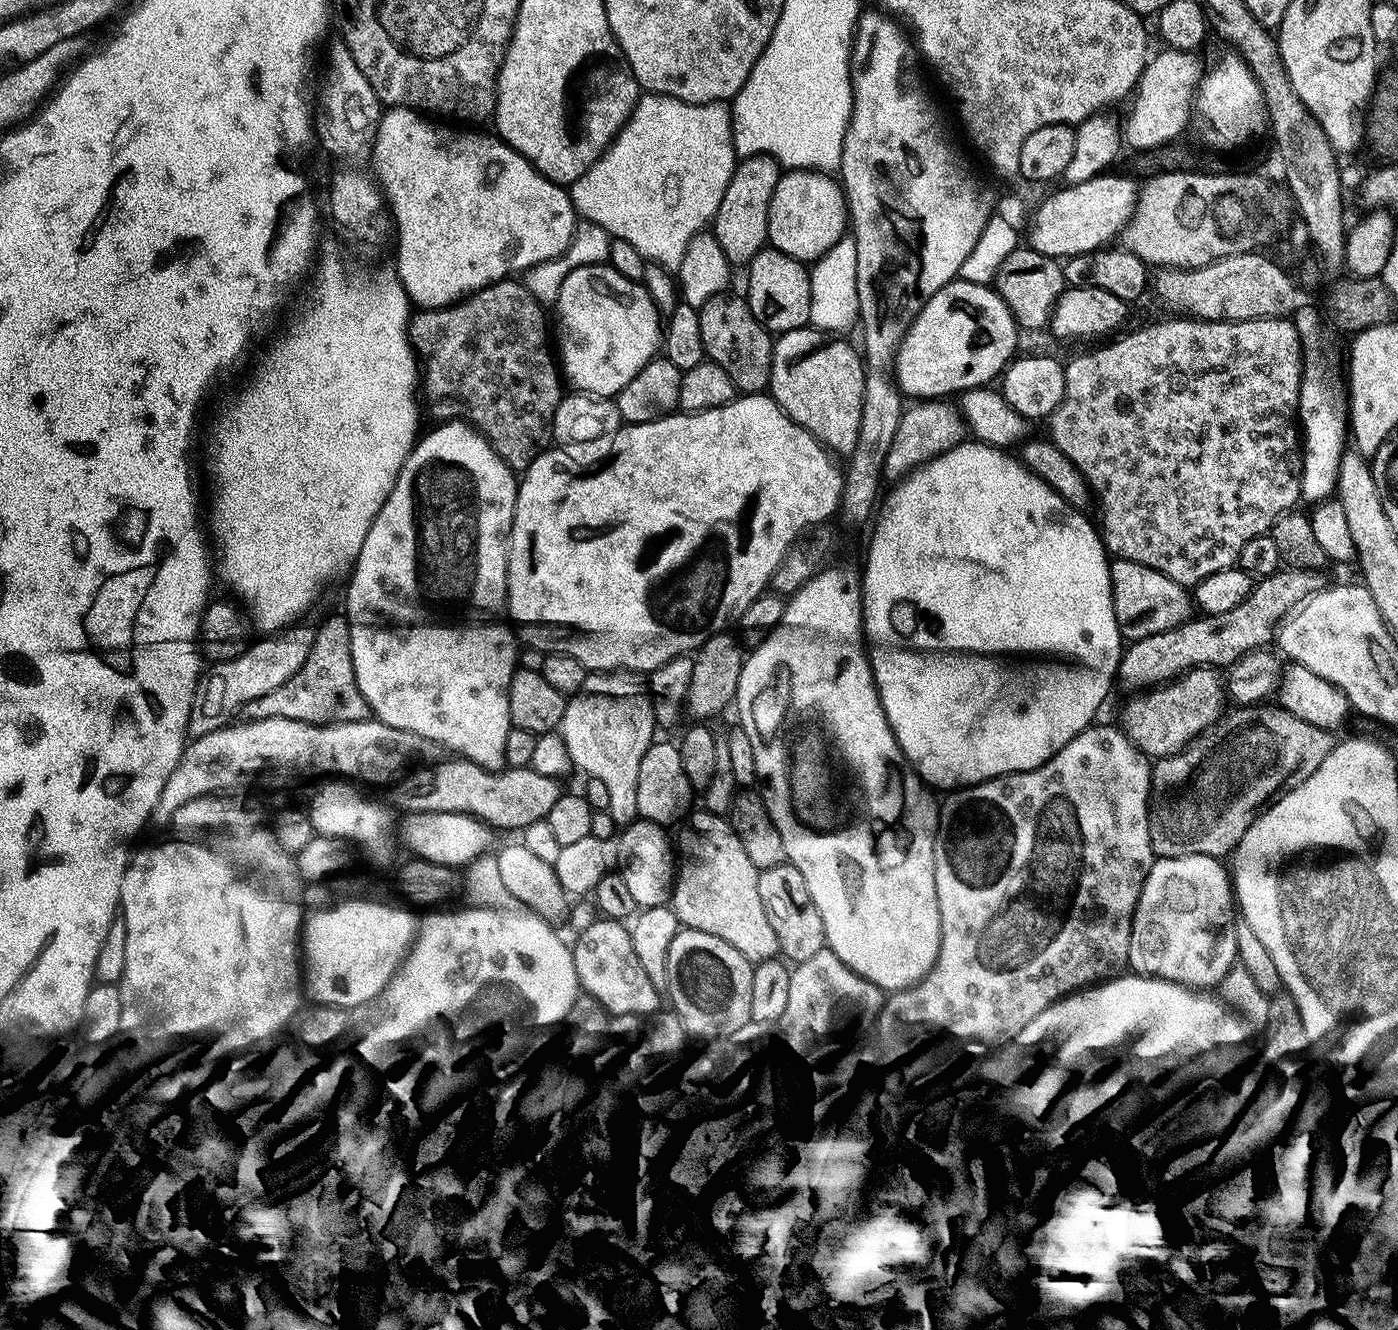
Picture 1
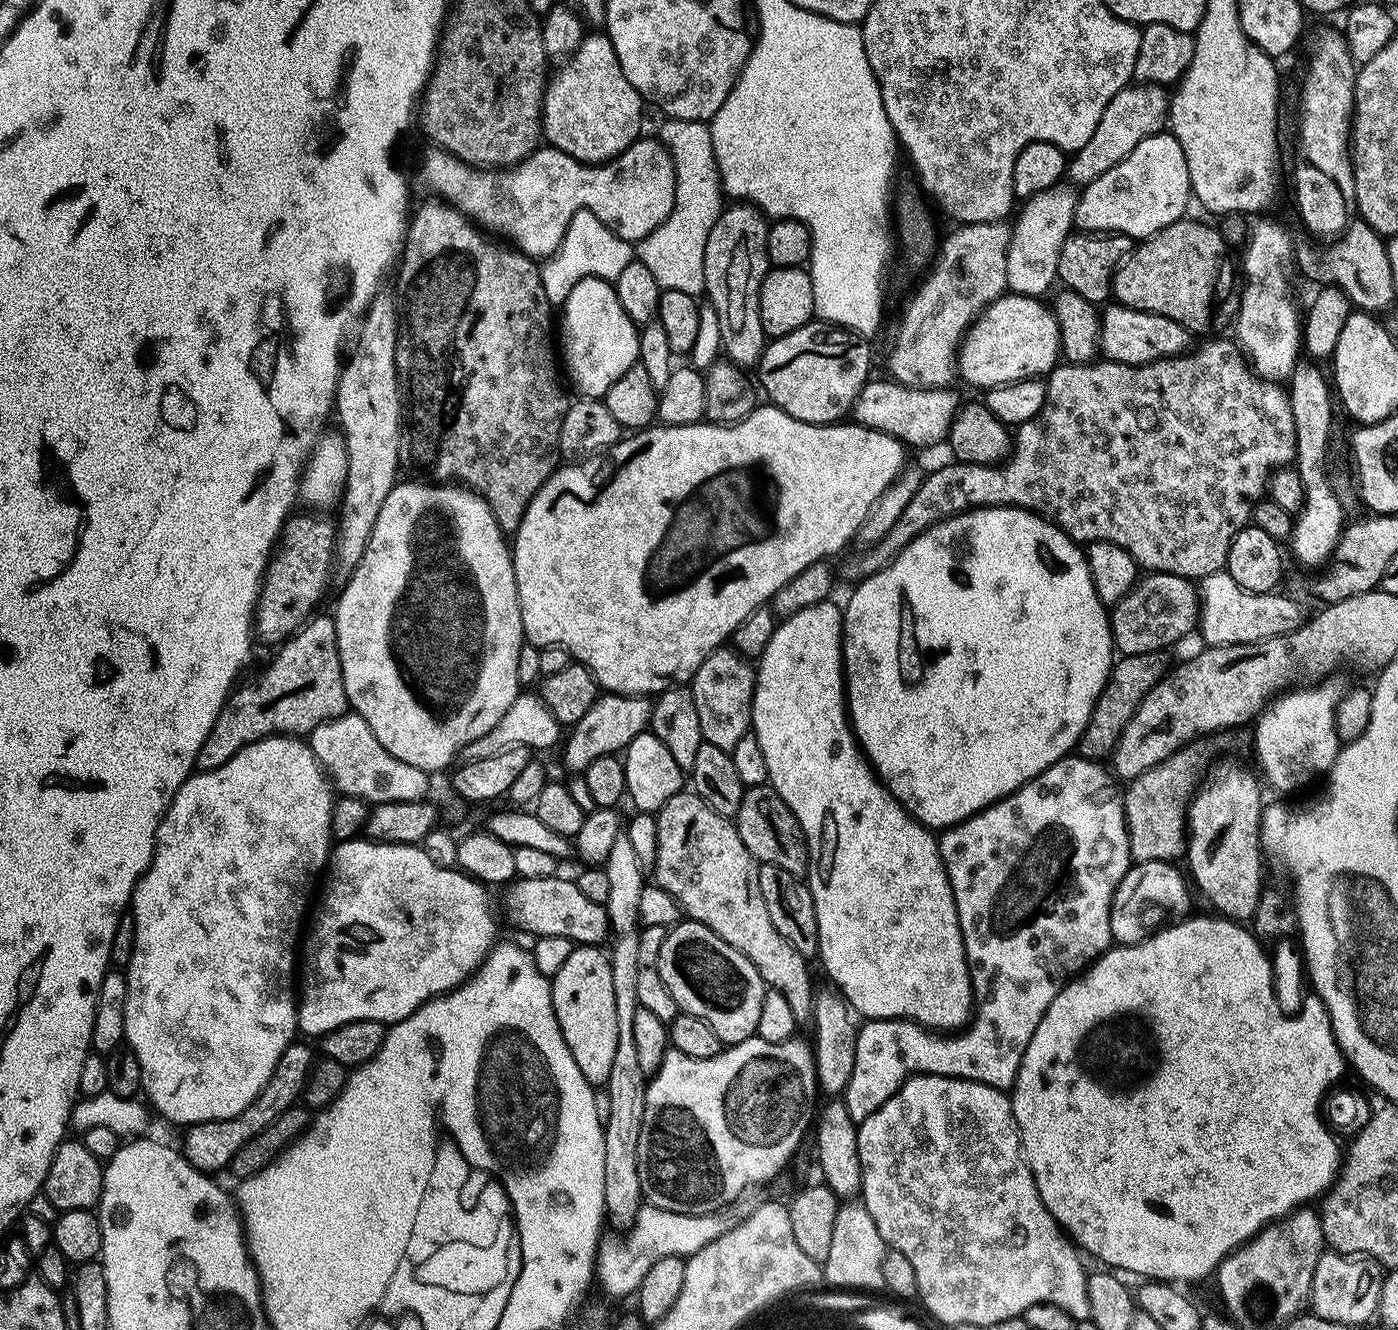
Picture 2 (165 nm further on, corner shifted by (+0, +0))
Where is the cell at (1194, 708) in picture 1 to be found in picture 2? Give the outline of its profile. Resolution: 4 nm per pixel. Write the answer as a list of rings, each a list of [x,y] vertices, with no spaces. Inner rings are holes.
[[[1147,652],[1133,656],[1120,656],[1113,663],[1106,686],[1100,697],[1096,699],[1096,705],[1090,714],[1090,722],[1086,722],[1086,730],[1080,735],[1079,755],[1085,756],[1087,760],[1100,762],[1116,748],[1126,722],[1130,722],[1134,710],[1142,702],[1144,695],[1158,681],[1163,680],[1169,671],[1170,663],[1168,664],[1166,657],[1164,652]]]

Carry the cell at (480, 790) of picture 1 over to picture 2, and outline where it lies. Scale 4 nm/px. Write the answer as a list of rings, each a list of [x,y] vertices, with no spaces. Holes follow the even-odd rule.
[[[600,694],[578,723],[571,725],[563,741],[564,764],[572,774],[583,774],[594,758],[623,753],[638,734],[652,723],[652,700],[648,696],[621,696]]]

